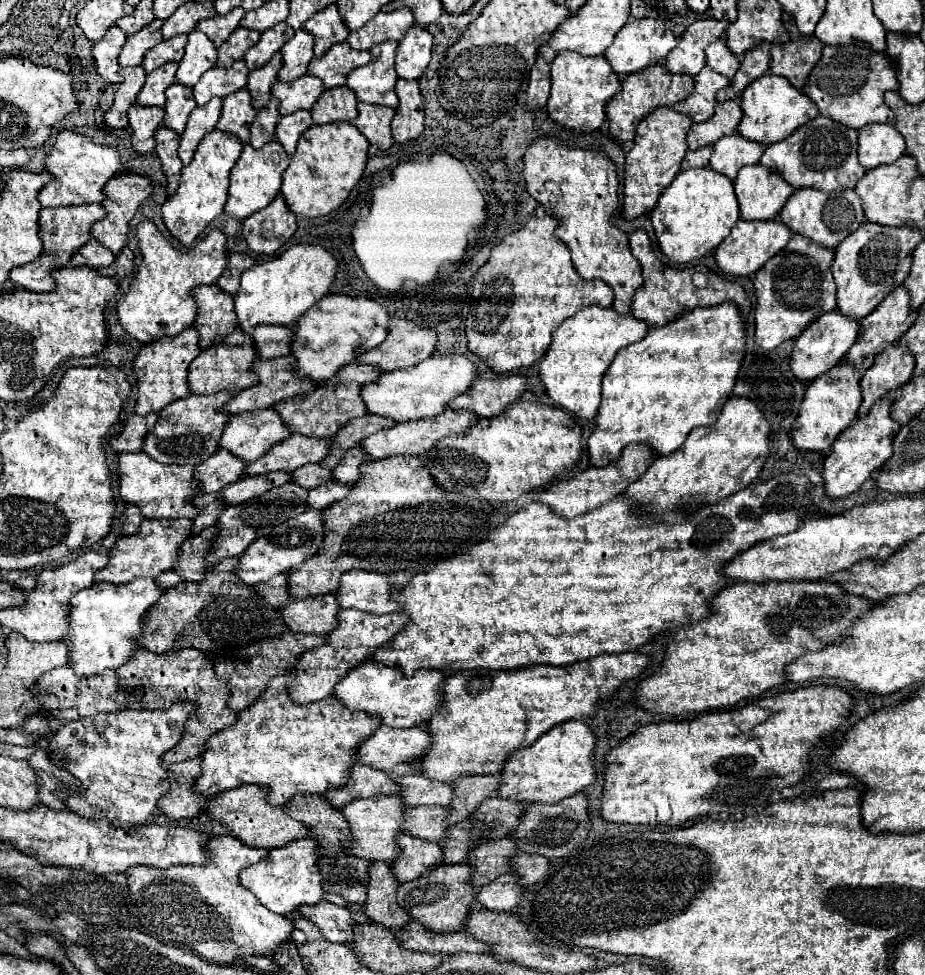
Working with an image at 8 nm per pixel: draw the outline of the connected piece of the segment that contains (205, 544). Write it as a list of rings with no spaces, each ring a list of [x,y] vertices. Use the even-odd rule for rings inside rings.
[[[209,526],[209,528],[201,530],[197,536],[187,538],[179,546],[179,558],[171,566],[171,570],[175,570],[187,582],[201,582],[207,576],[205,556],[209,552],[213,534],[215,534],[215,526]]]

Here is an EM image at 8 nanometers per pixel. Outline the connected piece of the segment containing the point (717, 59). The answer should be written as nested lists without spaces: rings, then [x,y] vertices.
[[[717,40],[715,44],[711,44],[705,50],[705,58],[707,58],[707,66],[713,68],[715,72],[733,78],[737,68],[739,68],[739,58],[725,46],[723,40]]]

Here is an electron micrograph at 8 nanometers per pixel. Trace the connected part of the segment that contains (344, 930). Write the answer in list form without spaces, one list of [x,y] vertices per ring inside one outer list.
[[[321,900],[319,904],[313,904],[313,906],[303,904],[297,908],[297,912],[303,918],[311,920],[321,930],[325,940],[339,942],[339,944],[345,944],[345,942],[351,944],[351,940],[353,940],[351,926],[355,924],[355,920],[347,908]]]

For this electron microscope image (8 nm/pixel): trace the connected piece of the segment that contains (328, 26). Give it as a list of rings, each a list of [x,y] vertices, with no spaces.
[[[327,6],[323,12],[317,12],[303,24],[303,30],[315,38],[315,56],[321,58],[333,44],[347,40],[349,30],[343,28],[343,20],[339,20],[339,12],[333,6]]]

